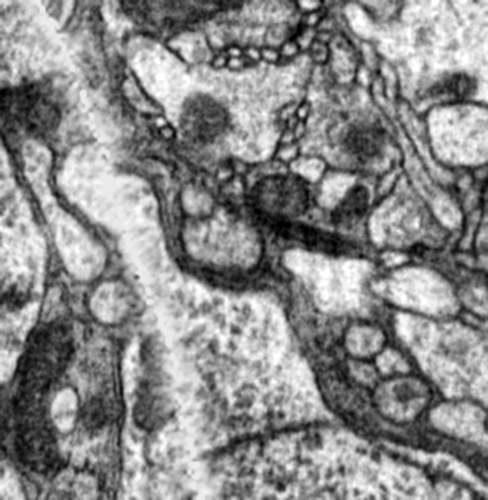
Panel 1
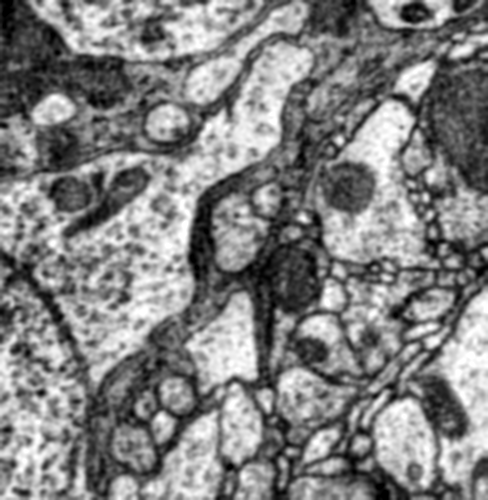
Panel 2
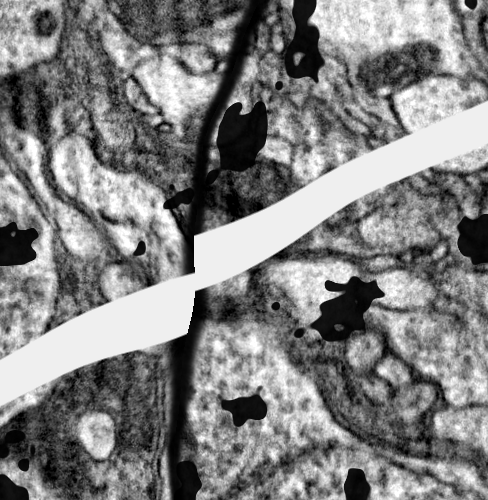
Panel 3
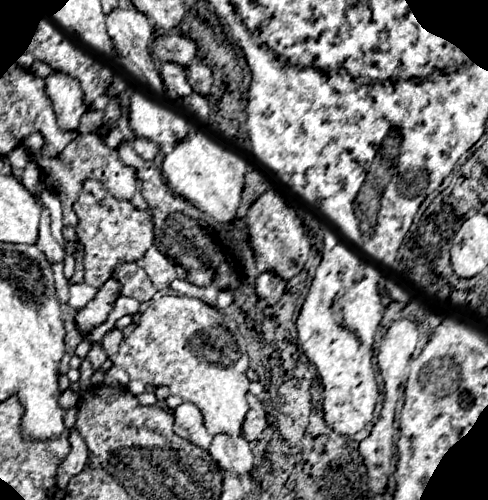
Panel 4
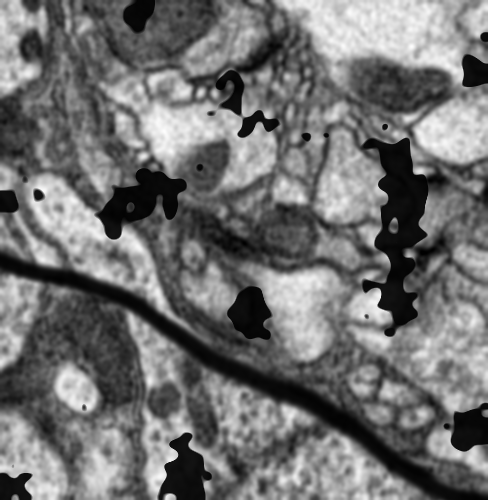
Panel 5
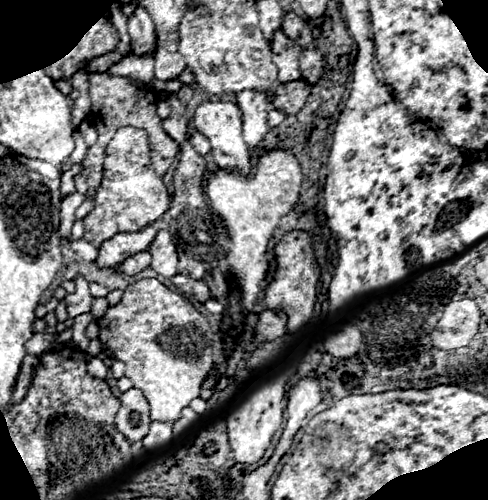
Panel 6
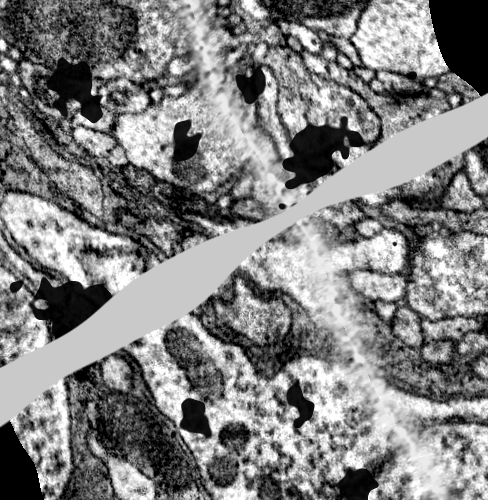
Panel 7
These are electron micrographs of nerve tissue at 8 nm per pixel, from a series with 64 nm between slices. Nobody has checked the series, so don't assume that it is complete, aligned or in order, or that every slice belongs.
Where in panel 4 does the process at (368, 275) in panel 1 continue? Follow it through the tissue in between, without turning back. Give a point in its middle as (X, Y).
(209, 165)

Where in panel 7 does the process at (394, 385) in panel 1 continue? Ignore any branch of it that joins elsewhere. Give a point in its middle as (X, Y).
(480, 342)

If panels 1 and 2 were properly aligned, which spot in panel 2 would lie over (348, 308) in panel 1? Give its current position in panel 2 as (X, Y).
(206, 370)

